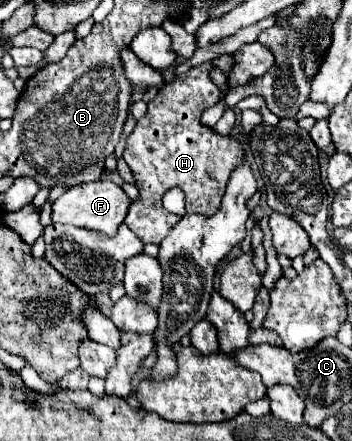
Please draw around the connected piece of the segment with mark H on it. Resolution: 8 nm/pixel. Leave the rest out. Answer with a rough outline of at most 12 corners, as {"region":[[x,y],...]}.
{"region":[[211,66],[165,84],[127,138],[139,200],[125,224],[159,244],[185,210],[221,208],[241,144],[199,122],[219,100]]}

